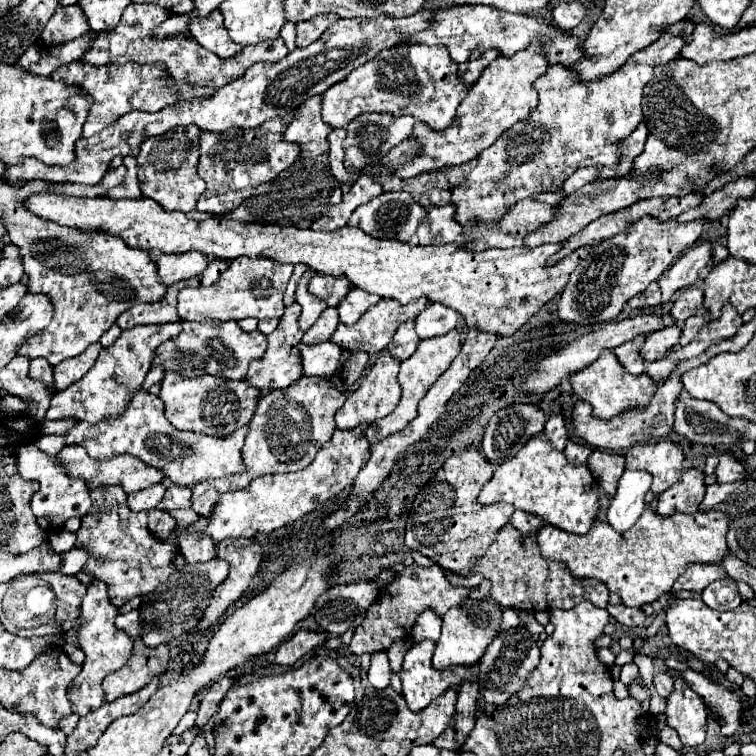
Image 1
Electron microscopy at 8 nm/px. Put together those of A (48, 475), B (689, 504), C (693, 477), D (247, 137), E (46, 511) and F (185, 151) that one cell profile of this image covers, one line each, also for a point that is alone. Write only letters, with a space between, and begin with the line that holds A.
A E
B C
D
F

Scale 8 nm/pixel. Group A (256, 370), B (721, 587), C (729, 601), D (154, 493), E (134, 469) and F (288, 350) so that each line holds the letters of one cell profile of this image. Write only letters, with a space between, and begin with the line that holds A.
A F
B C
D
E

